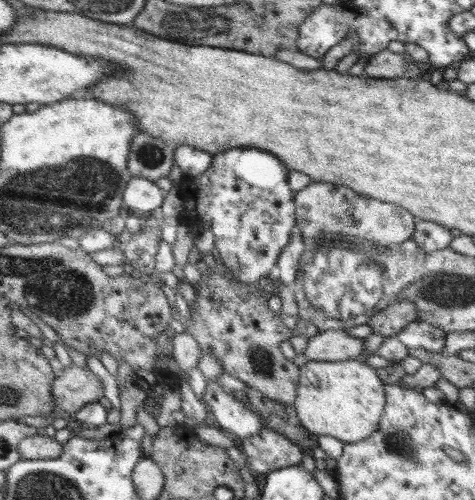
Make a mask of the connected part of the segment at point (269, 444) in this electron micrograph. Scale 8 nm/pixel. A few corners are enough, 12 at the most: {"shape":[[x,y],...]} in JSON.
{"shape":[[267,428],[236,439],[248,467],[268,473],[300,465],[299,446]]}

